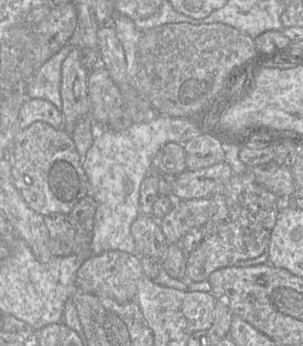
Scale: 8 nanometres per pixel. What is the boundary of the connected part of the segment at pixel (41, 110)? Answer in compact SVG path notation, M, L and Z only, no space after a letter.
M27 99L19 112L19 128L29 127L36 121L42 121L58 130L65 130L64 117L52 103L43 99Z

